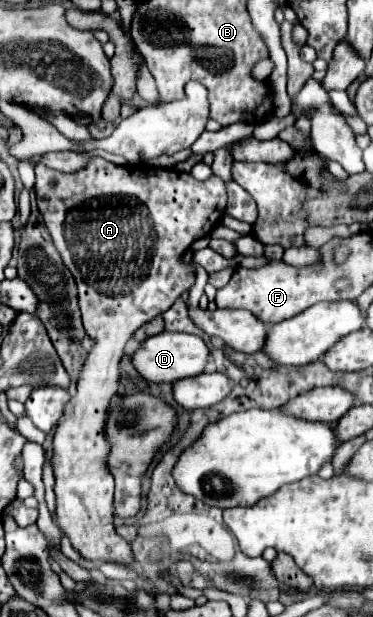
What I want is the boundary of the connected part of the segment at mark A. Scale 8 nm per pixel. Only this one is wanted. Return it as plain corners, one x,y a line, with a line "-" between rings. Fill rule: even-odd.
91,158
89,164
75,174
51,170
41,162
35,164
35,194
51,238
77,282
83,326
87,334
95,338
95,346
89,350
79,376
75,398
67,402
53,438
55,450
51,462
55,470
57,496
55,522
81,558
129,566
133,562
131,544
121,538
113,526
113,476
107,468
109,440
105,436
109,402
119,392
119,362
125,356
125,344
131,334
171,308
183,292
191,290
195,282
195,266
185,264
183,254
195,240
207,236
221,222
227,206
225,184
217,176
201,182
187,172
171,168
119,166
103,158

